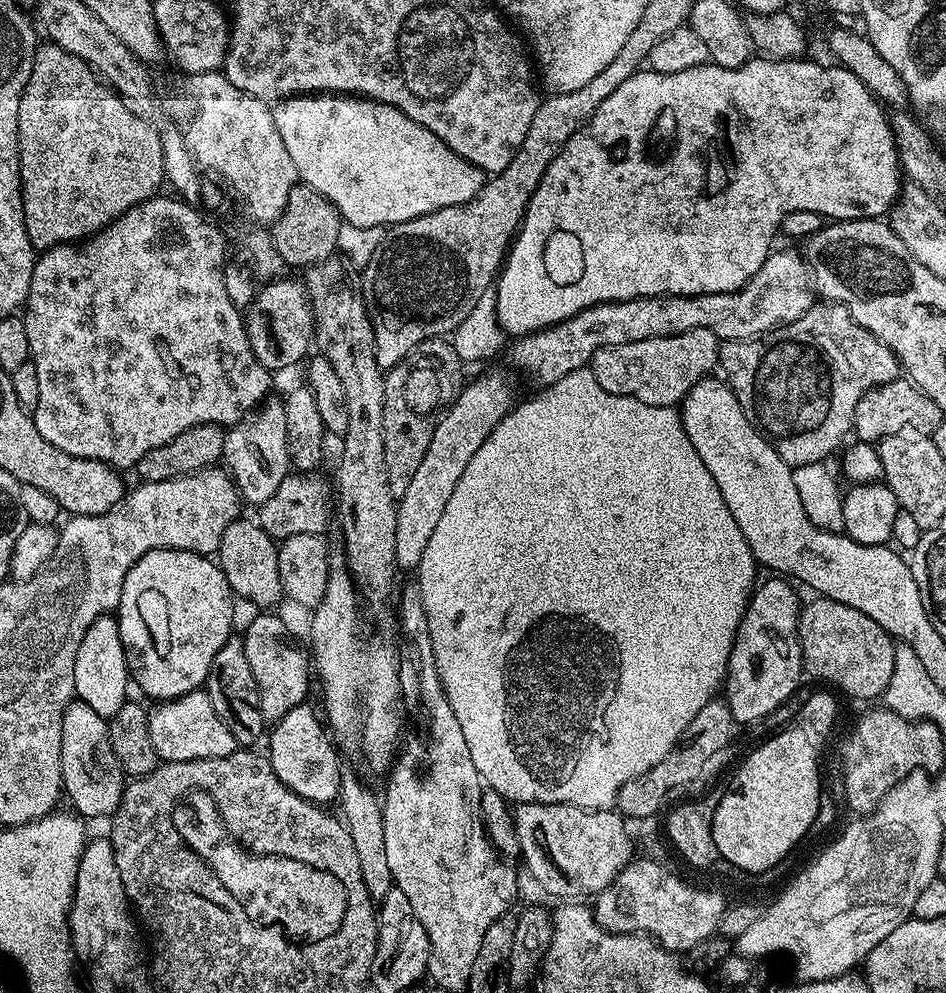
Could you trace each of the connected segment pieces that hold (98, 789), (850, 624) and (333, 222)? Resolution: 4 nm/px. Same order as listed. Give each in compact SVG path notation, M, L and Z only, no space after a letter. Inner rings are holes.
M79 700L72 701L62 714L62 789L66 800L81 817L111 817L120 804L126 787L126 773L110 746L108 720L94 714L90 706Z
M816 596L801 607L796 634L800 638L804 671L809 677L825 680L856 700L883 697L894 674L897 645L874 618L862 614L862 610L854 610L854 606Z
M297 183L290 190L290 198L286 198L282 214L270 225L270 235L274 250L278 250L289 269L307 270L313 264L321 264L337 255L341 227L340 211L322 194Z

